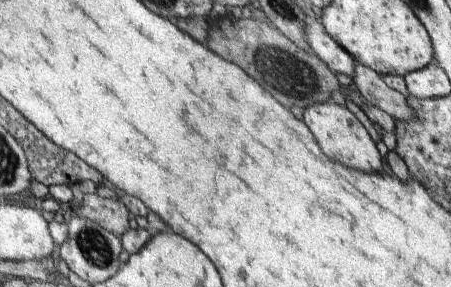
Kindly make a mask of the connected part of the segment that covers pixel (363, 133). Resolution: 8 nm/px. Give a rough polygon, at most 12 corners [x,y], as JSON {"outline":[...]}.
{"outline":[[330,100],[304,120],[320,148],[360,172],[380,173],[380,150],[348,108]]}

